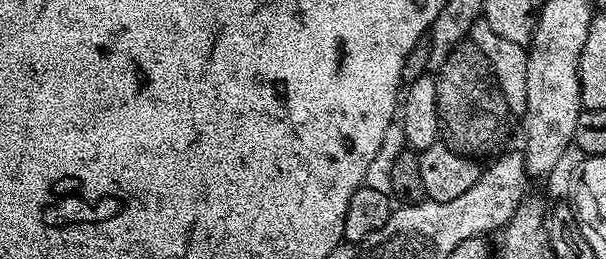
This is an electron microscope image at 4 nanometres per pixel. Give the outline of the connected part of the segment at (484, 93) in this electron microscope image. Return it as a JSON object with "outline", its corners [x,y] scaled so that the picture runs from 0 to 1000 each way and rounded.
{"outline":[[[759,174],[746,189],[741,220],[721,266],[721,436],[724,440],[724,517],[729,548],[757,598],[772,606],[792,606],[790,598],[810,598],[832,579],[830,548],[837,537],[837,459],[840,463],[840,417],[837,382],[817,309],[817,278],[802,193]]]}

